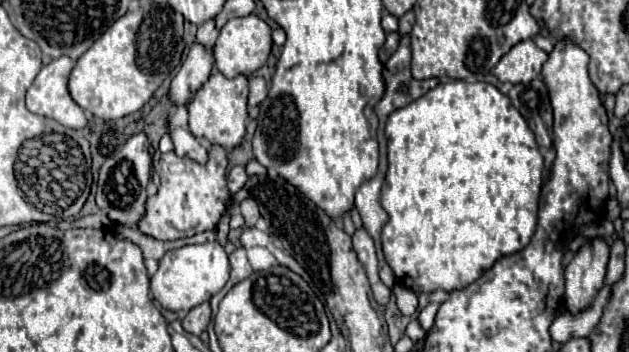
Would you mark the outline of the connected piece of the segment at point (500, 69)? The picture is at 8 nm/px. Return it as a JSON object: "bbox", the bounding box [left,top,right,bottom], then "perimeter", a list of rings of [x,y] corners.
{"bbox":[492,40,548,84],"perimeter":[[[532,40],[518,42],[492,70],[500,82],[512,84],[530,84],[540,76],[540,68],[546,62],[548,54],[540,50]]]}

